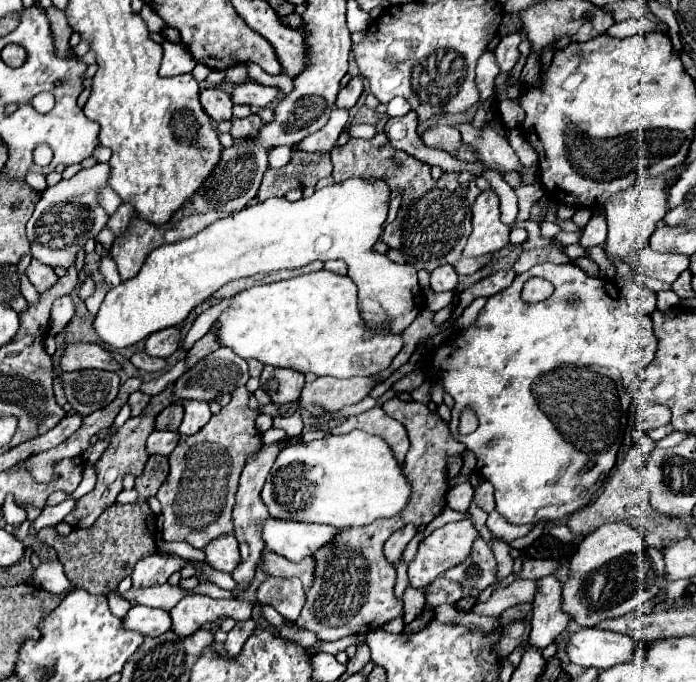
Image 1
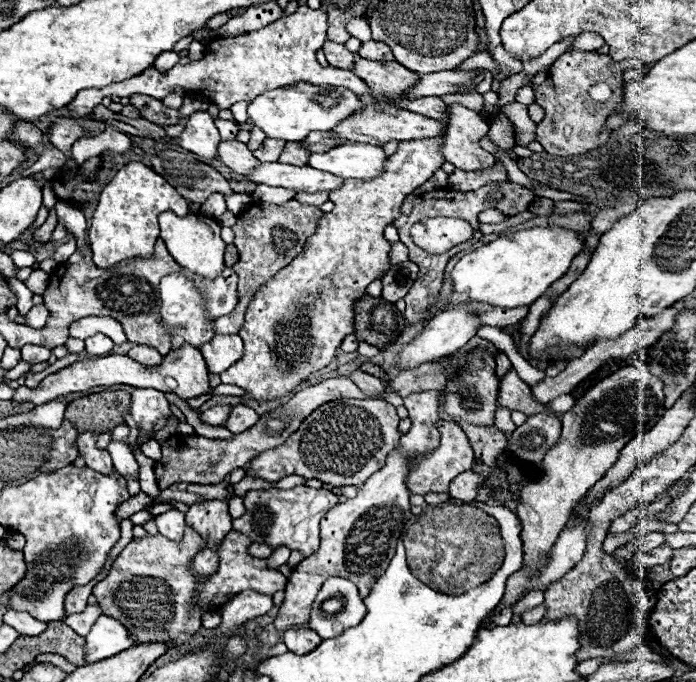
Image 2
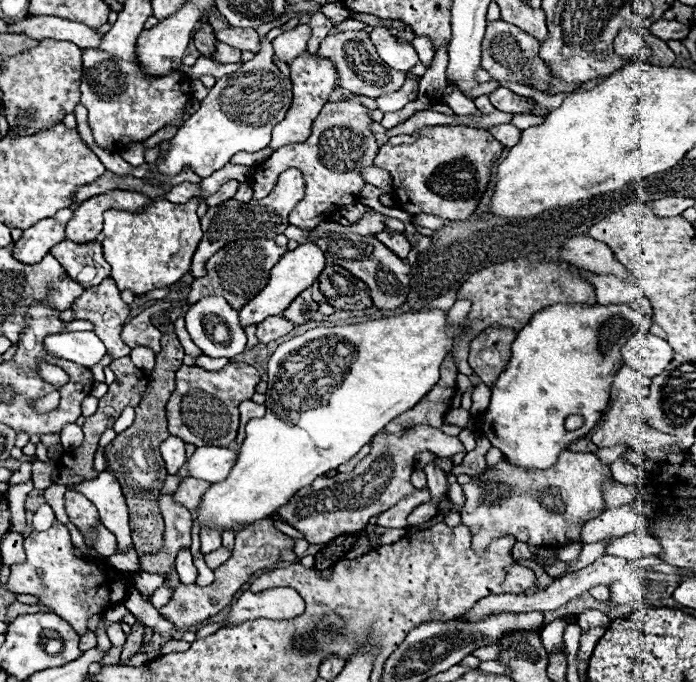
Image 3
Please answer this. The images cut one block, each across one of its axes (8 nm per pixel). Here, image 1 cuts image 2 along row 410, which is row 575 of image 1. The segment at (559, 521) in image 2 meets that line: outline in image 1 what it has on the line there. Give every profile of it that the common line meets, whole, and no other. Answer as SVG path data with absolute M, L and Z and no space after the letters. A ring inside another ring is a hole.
M604 524L592 532L570 560L568 580L562 584L562 610L582 628L624 616L654 598L664 582L662 550L646 546L640 534L626 524Z

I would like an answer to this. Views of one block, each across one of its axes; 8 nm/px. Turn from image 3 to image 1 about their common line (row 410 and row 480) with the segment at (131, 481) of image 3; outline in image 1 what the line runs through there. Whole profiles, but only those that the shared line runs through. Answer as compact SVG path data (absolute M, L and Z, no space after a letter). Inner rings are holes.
M152 454L146 462L144 472L136 478L134 490L138 492L138 500L126 506L114 504L108 506L100 518L90 528L74 528L70 536L60 536L52 527L43 528L37 533L40 542L48 544L58 552L58 560L64 564L66 578L76 586L84 588L92 594L108 594L114 590L122 578L130 576L134 564L154 554L156 548L156 524L154 514L148 508L148 498L158 492L168 476L168 456Z

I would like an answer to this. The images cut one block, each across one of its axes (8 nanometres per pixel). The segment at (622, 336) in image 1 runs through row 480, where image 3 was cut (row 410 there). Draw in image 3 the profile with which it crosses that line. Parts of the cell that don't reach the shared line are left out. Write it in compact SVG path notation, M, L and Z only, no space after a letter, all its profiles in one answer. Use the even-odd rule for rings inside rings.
M556 304L536 312L536 316L532 316L532 320L518 332L516 340L512 342L512 358L508 362L508 368L496 380L488 414L482 420L478 434L486 436L492 442L492 446L500 448L510 464L516 464L522 468L534 468L534 470L550 468L556 462L558 454L566 450L570 442L584 438L596 426L596 422L600 420L600 414L604 412L610 400L612 376L622 366L622 356L620 356L622 344L636 332L648 330L648 328L650 328L650 320L640 310L628 304L626 306L624 304L608 304L608 306ZM572 414L584 416L584 424L582 428L568 432L564 428L564 420Z

